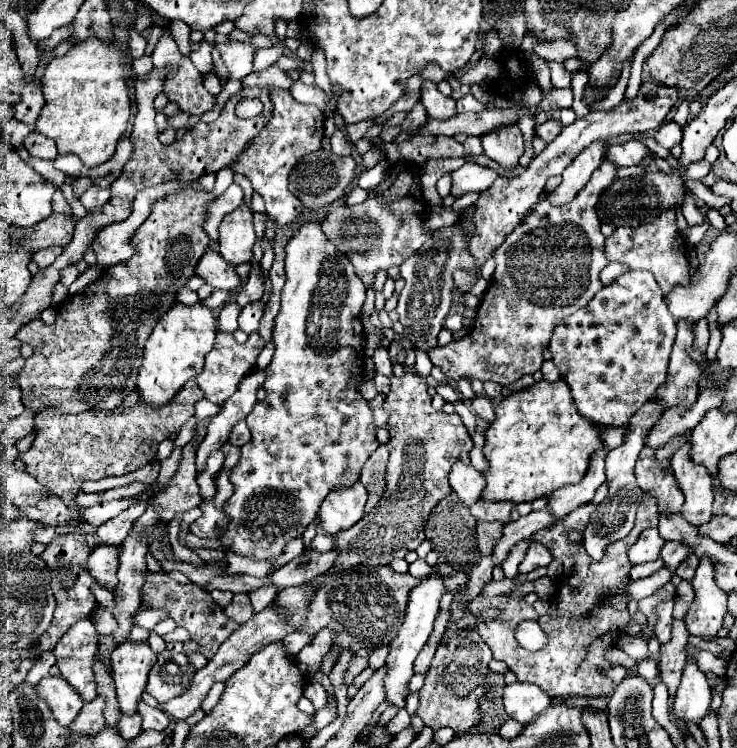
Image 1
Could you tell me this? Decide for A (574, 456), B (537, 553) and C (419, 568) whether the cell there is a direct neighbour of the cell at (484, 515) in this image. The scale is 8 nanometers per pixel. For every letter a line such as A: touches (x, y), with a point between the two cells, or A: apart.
A: touches (497, 501)
B: apart
C: apart

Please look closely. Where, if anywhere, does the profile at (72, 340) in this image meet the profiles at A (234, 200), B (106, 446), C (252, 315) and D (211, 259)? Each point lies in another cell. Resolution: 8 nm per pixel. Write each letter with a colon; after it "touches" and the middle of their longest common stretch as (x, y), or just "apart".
A: touches (203, 221)
B: touches (86, 410)
C: apart
D: touches (198, 261)

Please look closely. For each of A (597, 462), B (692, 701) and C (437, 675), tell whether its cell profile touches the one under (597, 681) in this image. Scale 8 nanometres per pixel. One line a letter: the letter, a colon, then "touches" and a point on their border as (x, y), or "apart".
A: touches (573, 510)
B: apart
C: touches (485, 643)

